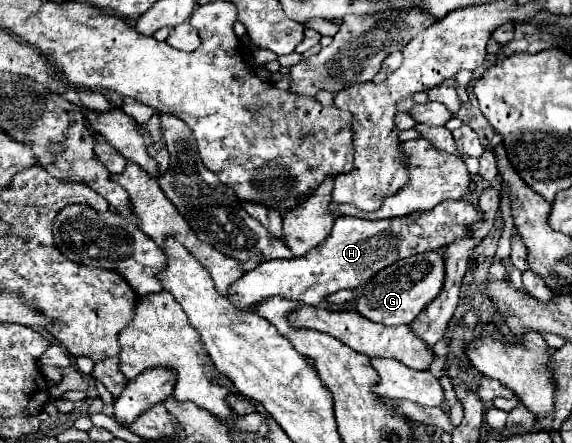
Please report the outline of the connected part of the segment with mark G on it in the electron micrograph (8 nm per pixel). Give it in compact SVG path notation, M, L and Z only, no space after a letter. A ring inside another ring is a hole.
M440 252L414 254L390 264L388 268L372 276L362 288L362 294L356 302L356 312L360 312L364 318L372 322L380 322L386 326L410 324L424 310L424 306L438 296L442 284L444 284L442 254Z

